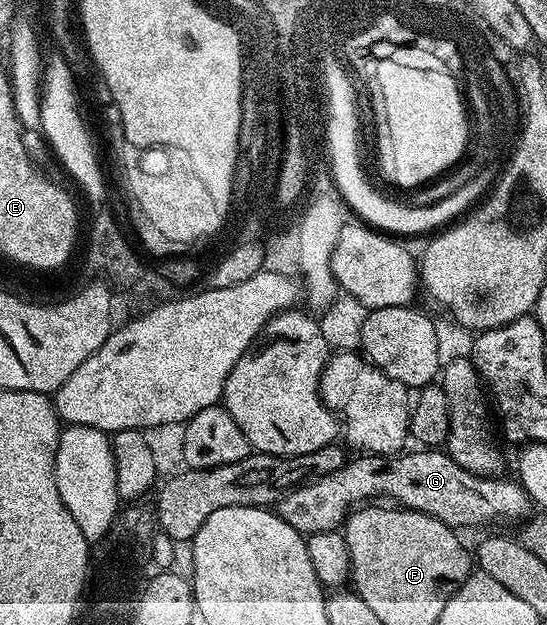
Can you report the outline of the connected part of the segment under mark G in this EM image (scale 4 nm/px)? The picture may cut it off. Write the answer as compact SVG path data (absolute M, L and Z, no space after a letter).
M417 447L414 453L401 451L396 456L372 456L359 455L355 461L346 460L339 471L331 471L331 475L318 477L316 481L311 481L303 485L298 485L296 489L285 494L275 506L275 512L284 521L291 523L295 531L303 535L310 533L322 533L332 529L340 530L345 524L346 517L353 512L354 508L362 503L372 502L374 499L385 499L390 497L390 502L398 506L414 509L420 513L431 515L439 519L444 525L449 525L455 531L462 531L468 525L489 525L492 521L518 521L524 522L530 516L531 502L527 491L516 480L505 481L504 476L480 477L455 463L448 452L437 447Z

